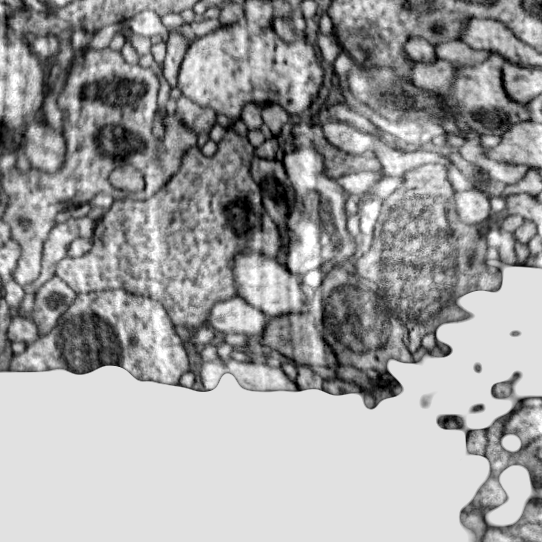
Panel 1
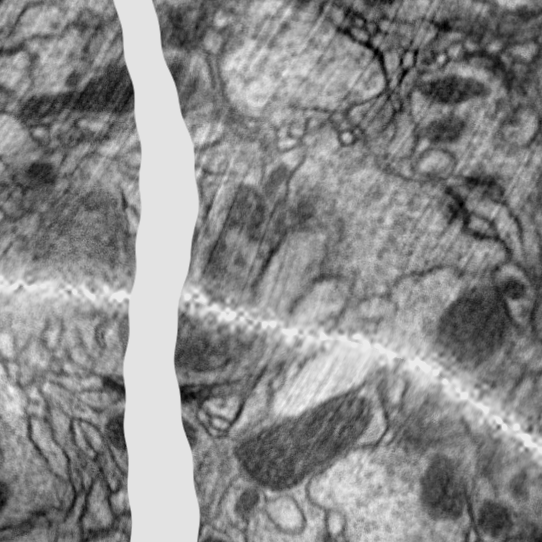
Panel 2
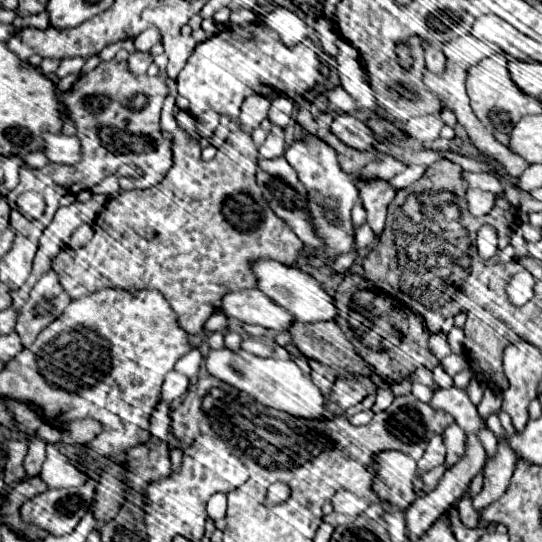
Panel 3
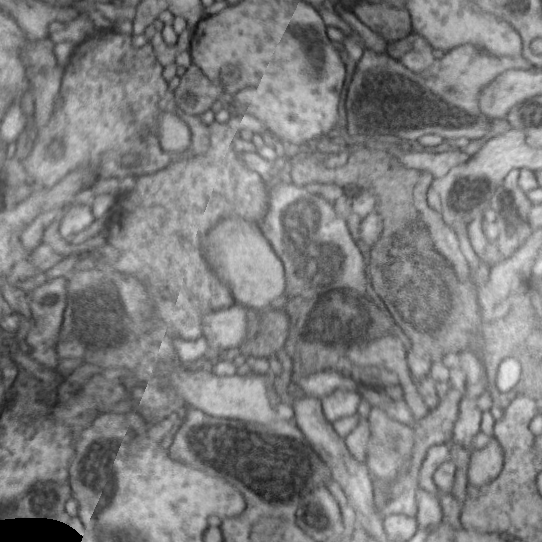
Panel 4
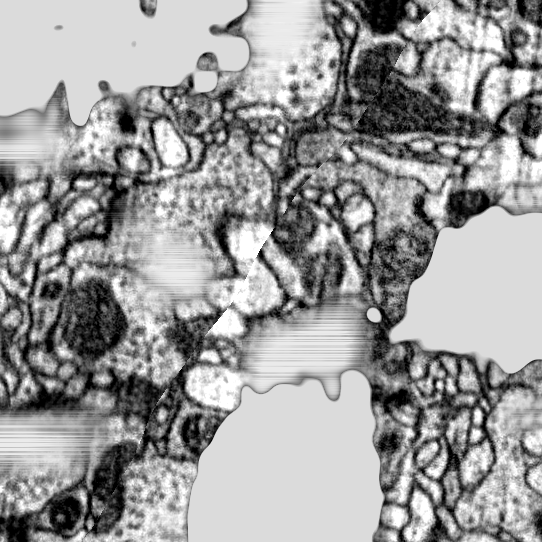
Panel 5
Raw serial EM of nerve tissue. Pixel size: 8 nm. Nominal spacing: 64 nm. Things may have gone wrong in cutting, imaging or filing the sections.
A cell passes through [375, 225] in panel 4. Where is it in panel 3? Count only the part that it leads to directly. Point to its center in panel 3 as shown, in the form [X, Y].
[374, 195]

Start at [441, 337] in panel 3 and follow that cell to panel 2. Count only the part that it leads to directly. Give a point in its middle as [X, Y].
[80, 358]

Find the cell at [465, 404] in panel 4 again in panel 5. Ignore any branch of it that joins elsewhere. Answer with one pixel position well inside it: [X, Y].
[456, 429]

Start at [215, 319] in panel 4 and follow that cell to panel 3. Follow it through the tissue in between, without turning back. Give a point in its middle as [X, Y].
[251, 307]

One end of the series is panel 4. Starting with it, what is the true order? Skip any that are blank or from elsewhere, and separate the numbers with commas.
4, 5, 2, 1, 3

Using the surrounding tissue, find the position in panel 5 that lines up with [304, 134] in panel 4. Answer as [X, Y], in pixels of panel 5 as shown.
[307, 114]

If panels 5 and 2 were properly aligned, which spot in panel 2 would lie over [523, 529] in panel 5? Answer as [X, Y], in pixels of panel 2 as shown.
[11, 508]

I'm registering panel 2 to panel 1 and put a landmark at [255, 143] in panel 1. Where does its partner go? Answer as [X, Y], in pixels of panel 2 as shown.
[297, 135]

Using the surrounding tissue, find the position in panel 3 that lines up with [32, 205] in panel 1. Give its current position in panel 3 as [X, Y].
[42, 188]

